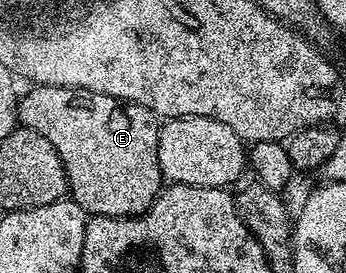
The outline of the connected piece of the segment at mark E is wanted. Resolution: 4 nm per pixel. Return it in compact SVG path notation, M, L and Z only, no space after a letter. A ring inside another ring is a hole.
M35 86L18 100L18 122L29 130L40 132L60 158L70 185L69 197L86 211L99 218L137 218L157 200L164 189L158 163L159 119L148 108L125 102L79 86Z

